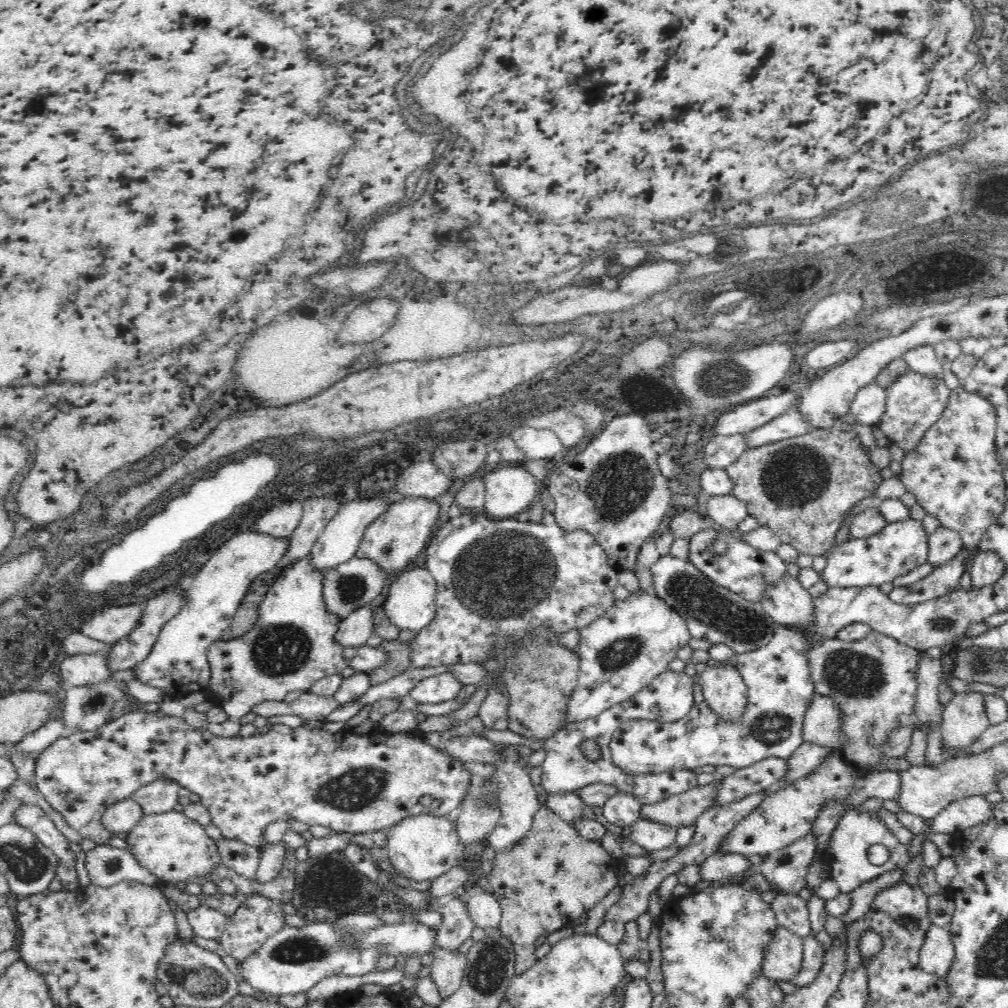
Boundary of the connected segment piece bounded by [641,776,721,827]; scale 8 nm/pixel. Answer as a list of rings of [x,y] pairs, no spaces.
[[[720,777],[706,786],[696,786],[656,804],[642,804],[641,818],[670,826],[692,825],[707,809],[714,805],[714,796],[720,789]]]

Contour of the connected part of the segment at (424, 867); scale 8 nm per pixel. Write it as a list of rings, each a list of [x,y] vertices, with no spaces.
[[[418,814],[387,828],[388,855],[396,872],[412,882],[434,881],[459,861],[459,837],[450,817]]]

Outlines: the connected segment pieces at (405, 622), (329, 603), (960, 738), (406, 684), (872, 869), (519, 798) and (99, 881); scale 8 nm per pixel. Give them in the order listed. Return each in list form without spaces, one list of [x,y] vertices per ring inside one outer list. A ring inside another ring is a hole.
[[[415,564],[408,570],[400,572],[388,590],[388,596],[382,604],[381,614],[385,614],[390,623],[400,630],[420,632],[426,628],[436,614],[437,584],[429,570]]]
[[[354,557],[348,562],[338,564],[334,568],[328,569],[324,574],[323,597],[326,601],[326,609],[345,619],[352,611],[361,606],[370,605],[372,601],[382,592],[384,582],[387,578],[386,572],[382,567],[378,567],[368,558]]]
[[[978,691],[956,693],[943,708],[941,741],[944,751],[958,752],[972,746],[990,726],[984,693]]]
[[[442,664],[439,666],[429,667],[414,667],[413,669],[406,669],[404,672],[385,680],[384,682],[371,686],[362,696],[357,698],[357,702],[365,707],[367,705],[374,705],[380,699],[384,698],[398,698],[398,696],[408,695],[424,678],[428,676],[436,676],[450,670],[450,665]]]
[[[853,803],[852,806],[848,806],[844,810],[832,832],[829,850],[825,854],[834,859],[834,864],[828,866],[829,878],[838,884],[842,893],[852,892],[863,882],[872,880],[885,872],[893,871],[895,868],[902,869],[911,860],[907,846],[900,844],[897,837],[886,827],[880,817],[868,811],[861,813],[857,809],[858,806]],[[877,844],[884,845],[890,851],[891,859],[882,865],[872,864],[868,860],[869,848]]]
[[[506,746],[502,747],[502,751],[504,751],[504,760],[495,764],[496,774],[490,777],[490,781],[498,789],[496,798],[498,798],[498,804],[501,808],[501,817],[486,840],[486,843],[498,854],[500,852],[510,852],[512,848],[516,848],[516,844],[522,841],[522,838],[530,830],[533,816],[541,807],[538,801],[538,794],[534,790],[535,785],[529,776],[529,769],[525,768],[521,763],[518,748],[516,746]]]
[[[98,845],[86,853],[90,883],[109,887],[123,881],[159,885],[159,879],[142,867],[128,848]]]

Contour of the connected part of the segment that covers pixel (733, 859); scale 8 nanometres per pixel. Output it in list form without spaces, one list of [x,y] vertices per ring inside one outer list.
[[[719,851],[700,864],[700,878],[706,881],[721,881],[750,869],[754,870],[755,867],[750,864],[748,857]]]

